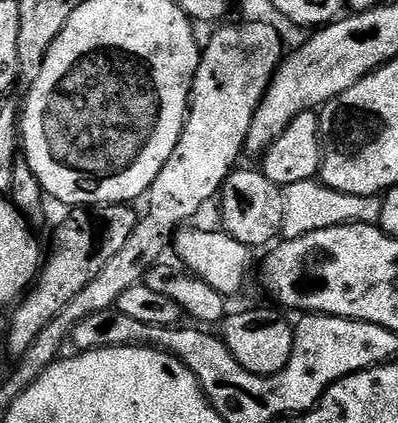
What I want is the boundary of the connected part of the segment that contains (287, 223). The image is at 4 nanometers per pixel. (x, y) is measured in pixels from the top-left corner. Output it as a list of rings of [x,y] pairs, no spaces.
[[[318,179],[302,180],[286,185],[283,188],[283,201],[285,202],[285,218],[281,233],[283,240],[301,238],[305,234],[336,228],[342,224],[378,225],[381,218],[382,199],[379,196],[345,194],[341,190],[333,190]]]

